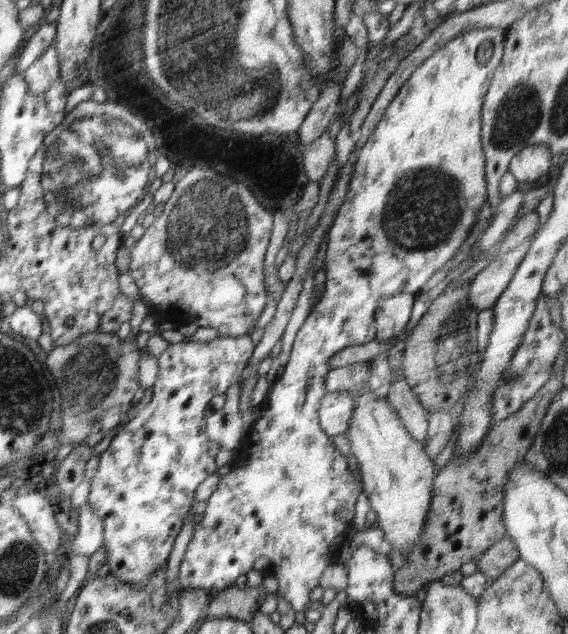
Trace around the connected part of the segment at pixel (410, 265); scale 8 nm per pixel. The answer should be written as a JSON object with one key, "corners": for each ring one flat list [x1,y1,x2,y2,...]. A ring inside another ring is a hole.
{"corners":[[492,26,492,28,477,28,474,31,462,31,452,37,448,44,444,44,442,50,436,49,423,64,420,64,416,71,410,75,410,78,404,82,402,88,398,90,396,95,392,97,392,101,388,103,386,111,380,117,380,121,376,123,376,127,372,130,372,135,368,135,368,139,364,141,364,145,358,149,356,155,356,162,352,167,352,177,350,177,350,185,346,191,346,197,342,201,339,214,328,232,328,245,326,249,326,282,325,290,323,290,323,297,315,305,314,311,309,314,306,321,303,323,296,339,290,356,282,375,276,380,272,390,269,391,264,403,261,404,260,409,256,414,256,432,262,434,260,442,256,442,256,450,260,454,248,454,246,462,238,468,238,470,231,469,226,475,222,476,216,490,210,495,207,501,205,512,197,520,197,525,194,526,194,534,188,549,186,550,184,560,180,562,180,574,178,574,178,582,181,590,188,588,206,589,210,593,210,600,218,595,224,589,228,588,233,582,242,574,245,574,252,569,254,562,260,558,270,559,274,566,274,577,278,580,278,568,284,560,290,560,290,588,286,589,280,584,280,592,284,594,285,599,291,604,295,612,306,612,311,604,310,591,314,590,319,585,320,577,324,568,333,564,332,556,338,550,338,535,342,534,346,528,352,525,354,520,354,505,356,498,363,491,363,482,356,480,354,474,349,469,347,457,344,456,330,440,330,437,322,430,319,425,319,409,323,398,326,394,326,374,330,371,329,362,332,355,338,354,344,348,356,346,363,343,368,343,375,340,376,326,374,324,375,313,379,308,379,303,386,298,397,296,403,293,410,295,417,295,421,292,421,288,429,282,430,278,442,269,448,260,450,261,458,252,458,248,468,237,475,223,478,221,478,214,483,206,487,196,487,182,485,176,485,156,483,146,481,143,481,106,484,102,484,96,490,88,490,82,493,78,494,72,498,69,500,64,503,48,505,45,506,28,500,26],[484,42,490,42,493,46,491,58,486,62,478,60,478,50]]}

